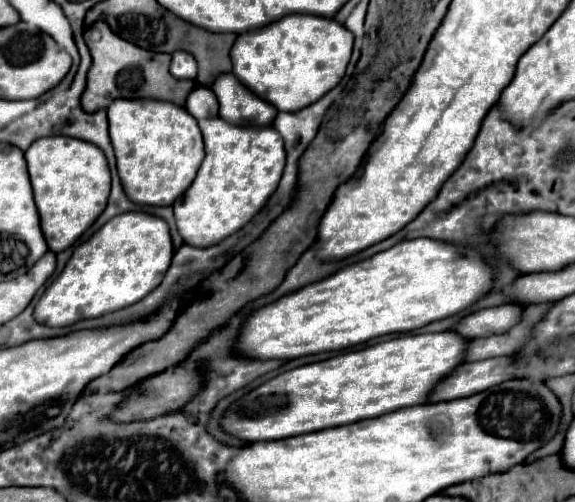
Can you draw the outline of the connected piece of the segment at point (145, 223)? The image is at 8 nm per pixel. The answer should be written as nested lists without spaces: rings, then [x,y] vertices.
[[[134,211],[116,215],[104,227],[100,227],[86,243],[74,249],[74,255],[66,263],[60,277],[40,297],[34,317],[38,319],[38,323],[46,323],[50,327],[66,327],[76,321],[97,318],[104,313],[128,307],[140,301],[142,297],[146,297],[152,289],[160,285],[164,273],[170,267],[172,253],[174,253],[172,237],[164,219],[146,213],[134,213]]]

